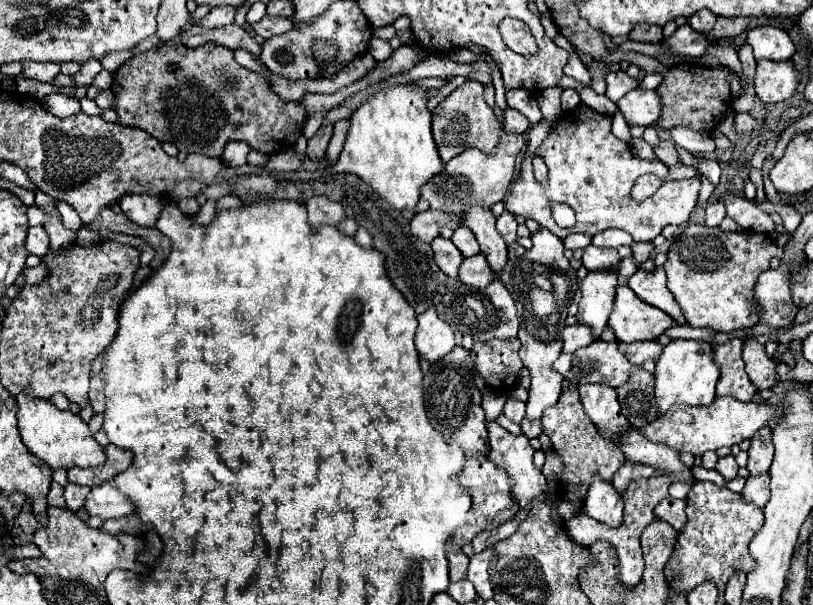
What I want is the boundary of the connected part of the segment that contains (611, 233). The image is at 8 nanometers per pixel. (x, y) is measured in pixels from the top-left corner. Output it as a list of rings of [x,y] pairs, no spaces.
[[[605,230],[605,232],[597,234],[591,240],[591,244],[593,246],[599,246],[599,248],[619,248],[623,244],[631,246],[633,244],[633,238],[627,232],[621,232],[621,230]]]

